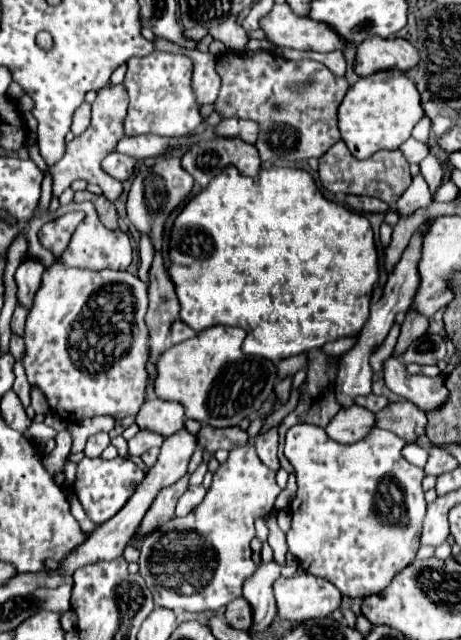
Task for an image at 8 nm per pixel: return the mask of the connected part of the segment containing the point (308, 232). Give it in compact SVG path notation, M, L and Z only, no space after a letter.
M227 165L217 177L213 177L211 185L201 189L195 197L189 199L189 203L181 209L181 213L175 217L171 233L169 233L169 277L177 289L177 297L181 303L181 321L187 323L197 333L203 329L209 329L213 325L231 325L231 327L243 327L247 331L247 339L243 343L245 355L257 355L271 361L279 361L291 355L305 353L309 349L319 349L329 341L335 341L339 337L347 335L359 335L361 327L369 319L369 301L373 285L379 279L377 269L377 251L373 243L373 231L371 225L363 213L323 199L321 191L317 189L311 175L303 169L291 169L291 167L271 167L261 169L257 179L249 179L237 171L235 165Z

